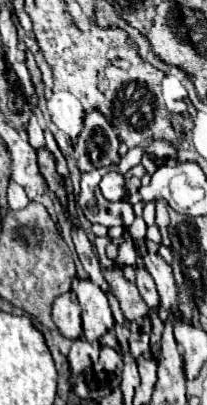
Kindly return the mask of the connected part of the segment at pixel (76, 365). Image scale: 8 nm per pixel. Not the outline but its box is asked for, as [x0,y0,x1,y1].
[67,339,100,375]

